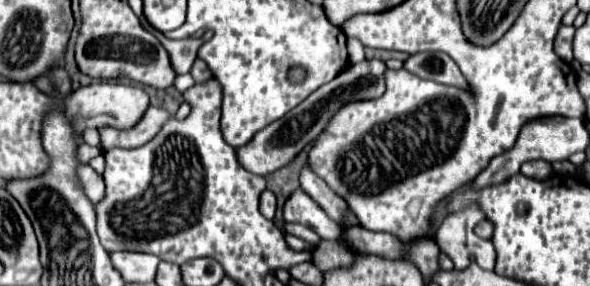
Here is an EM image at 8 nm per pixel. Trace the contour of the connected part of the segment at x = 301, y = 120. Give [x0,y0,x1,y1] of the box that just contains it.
[237,60,387,176]

